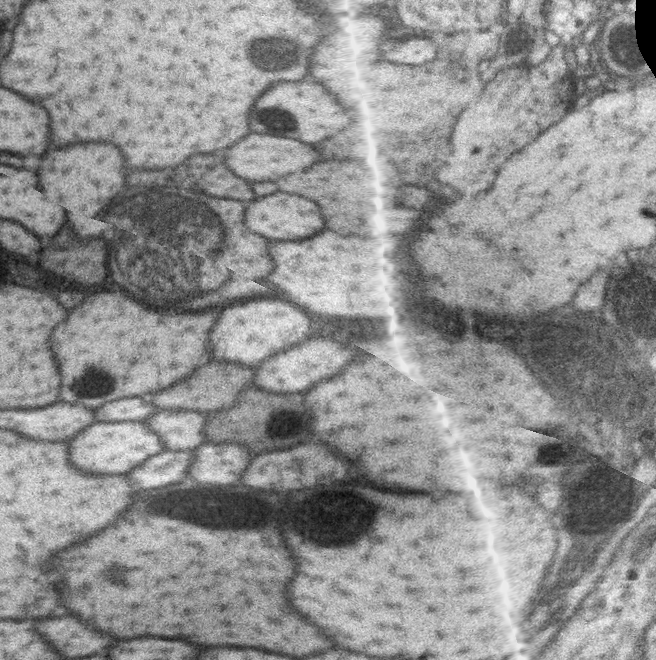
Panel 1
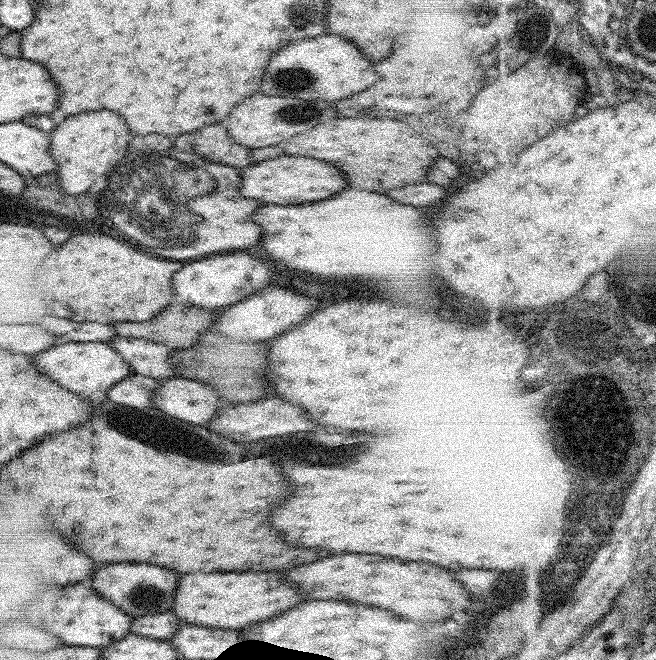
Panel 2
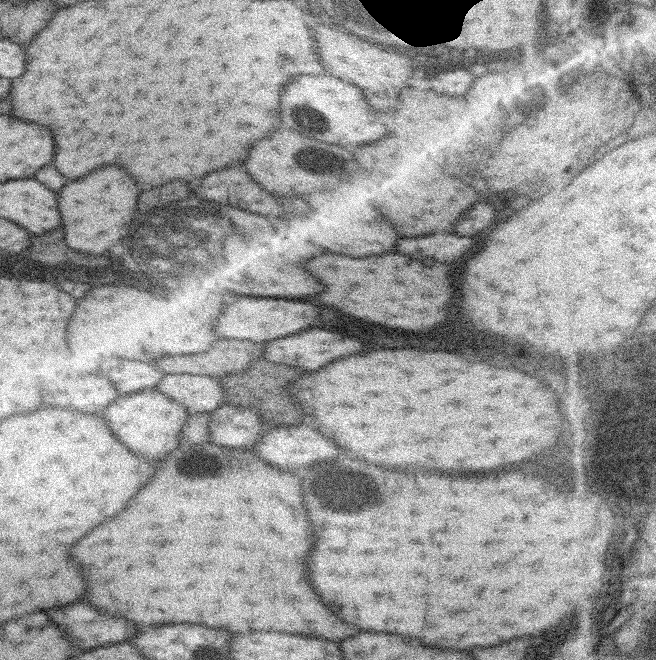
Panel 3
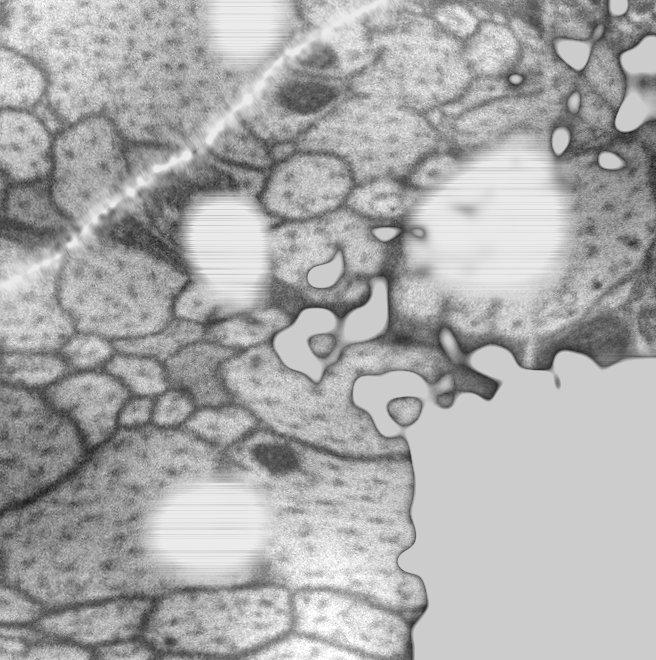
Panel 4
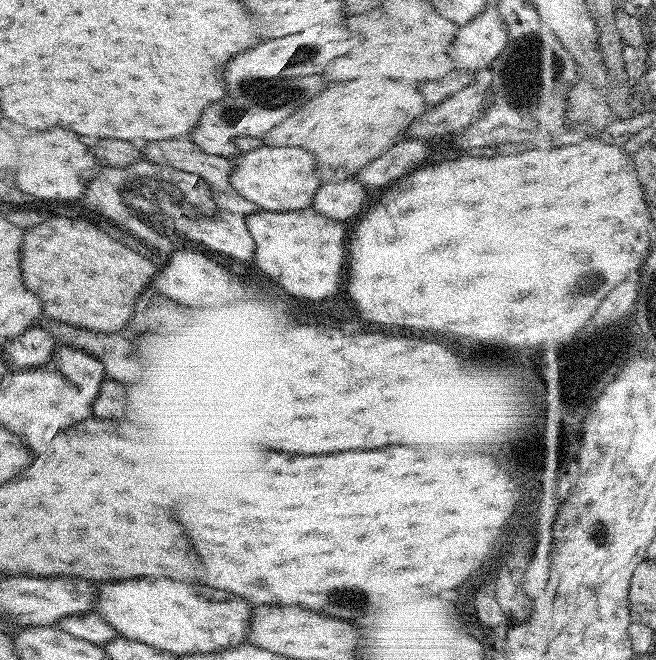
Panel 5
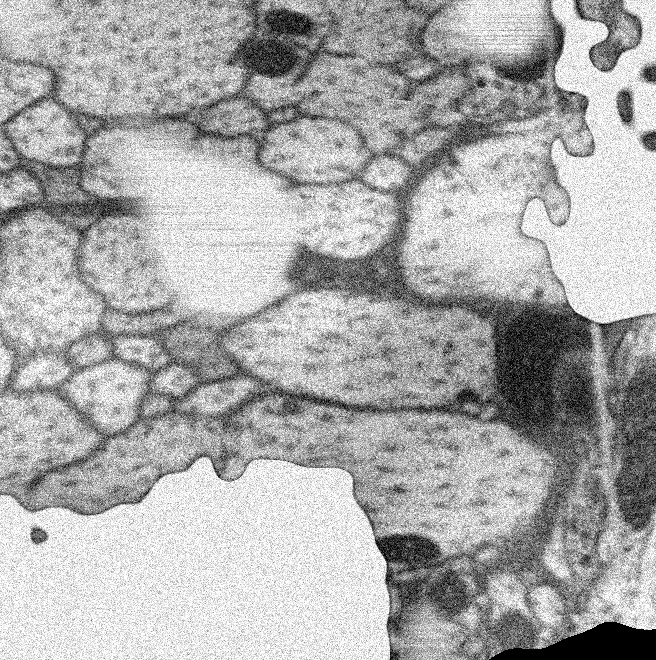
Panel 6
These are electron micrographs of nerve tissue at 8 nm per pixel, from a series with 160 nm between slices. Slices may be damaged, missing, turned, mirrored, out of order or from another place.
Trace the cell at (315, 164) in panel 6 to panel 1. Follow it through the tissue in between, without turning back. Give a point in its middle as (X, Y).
(281, 217)

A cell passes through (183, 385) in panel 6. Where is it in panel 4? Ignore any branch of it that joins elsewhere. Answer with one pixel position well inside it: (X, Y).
(171, 408)

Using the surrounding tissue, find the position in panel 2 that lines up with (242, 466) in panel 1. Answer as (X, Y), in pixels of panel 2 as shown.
(238, 410)

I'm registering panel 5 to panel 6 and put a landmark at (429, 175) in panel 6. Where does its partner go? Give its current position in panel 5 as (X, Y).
(357, 207)

